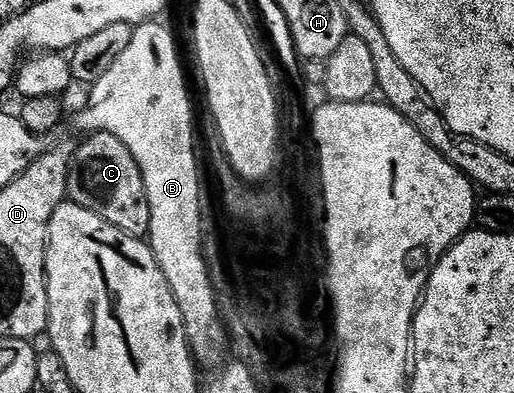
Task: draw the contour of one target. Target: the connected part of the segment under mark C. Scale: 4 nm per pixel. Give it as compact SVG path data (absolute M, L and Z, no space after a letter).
M96 131L85 137L88 138L81 143L80 149L78 145L74 153L76 166L74 176L68 183L71 204L94 211L106 219L106 223L126 231L126 235L147 238L150 231L150 203L146 199L142 171L138 163L134 163L134 155L130 155L126 143L112 133Z

